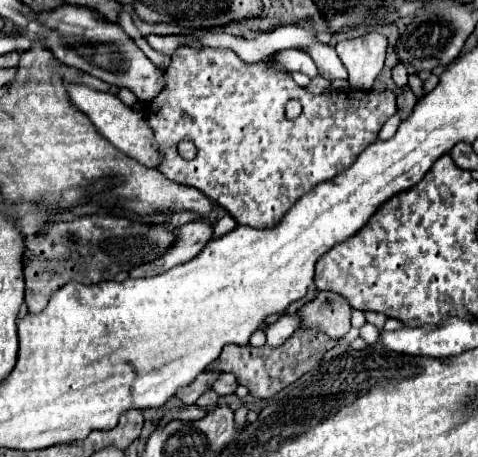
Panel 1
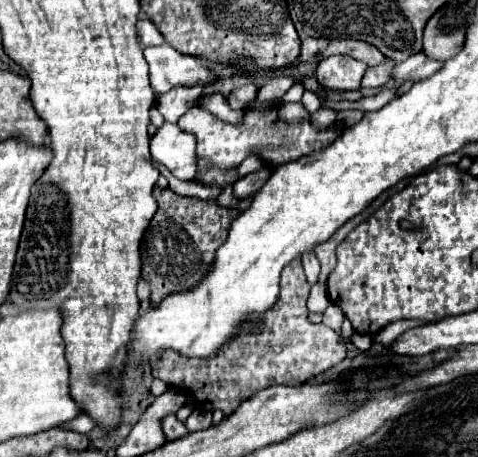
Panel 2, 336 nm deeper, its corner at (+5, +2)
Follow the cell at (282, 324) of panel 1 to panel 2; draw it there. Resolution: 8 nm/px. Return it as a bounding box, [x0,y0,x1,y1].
[307,285,331,313]

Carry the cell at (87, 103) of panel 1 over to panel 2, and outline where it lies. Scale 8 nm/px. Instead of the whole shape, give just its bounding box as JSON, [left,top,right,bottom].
[151,123,197,181]

